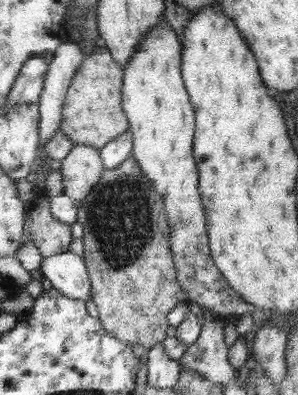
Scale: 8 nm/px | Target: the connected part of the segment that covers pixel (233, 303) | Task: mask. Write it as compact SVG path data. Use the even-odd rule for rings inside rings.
M167 20L151 26L144 35L135 55L125 66L123 83L123 107L134 136L133 156L152 182L152 188L164 195L171 228L169 243L180 290L187 294L187 300L201 306L202 311L219 314L224 322L231 316L238 318L245 312L252 312L253 306L244 302L227 284L211 259L206 214L198 189L198 166L192 152L195 109L180 76L180 44Z

